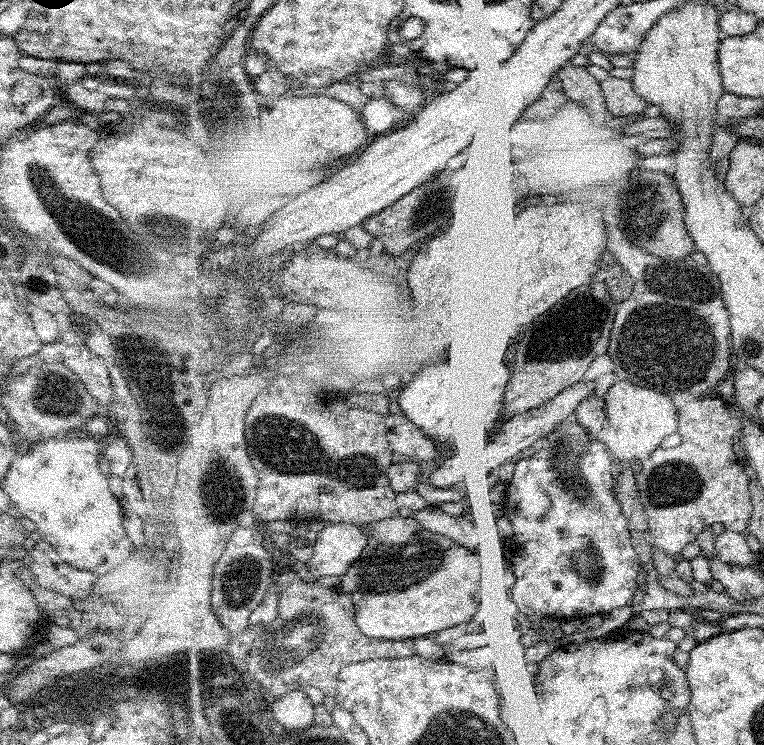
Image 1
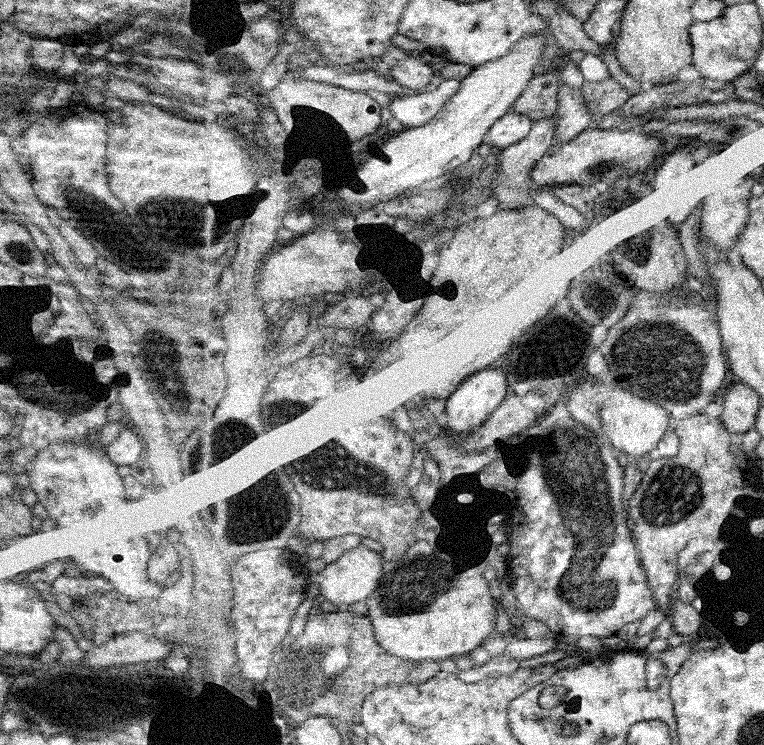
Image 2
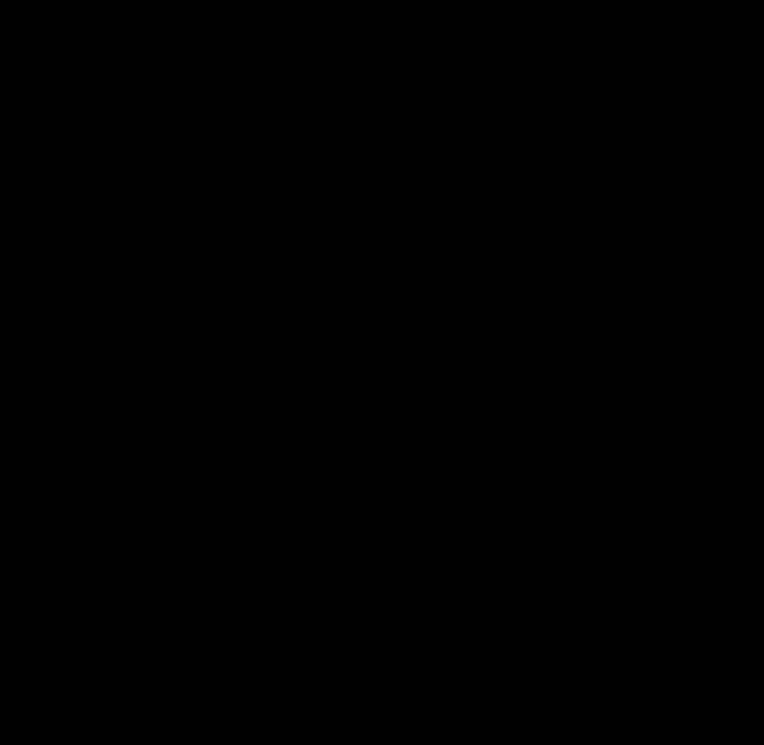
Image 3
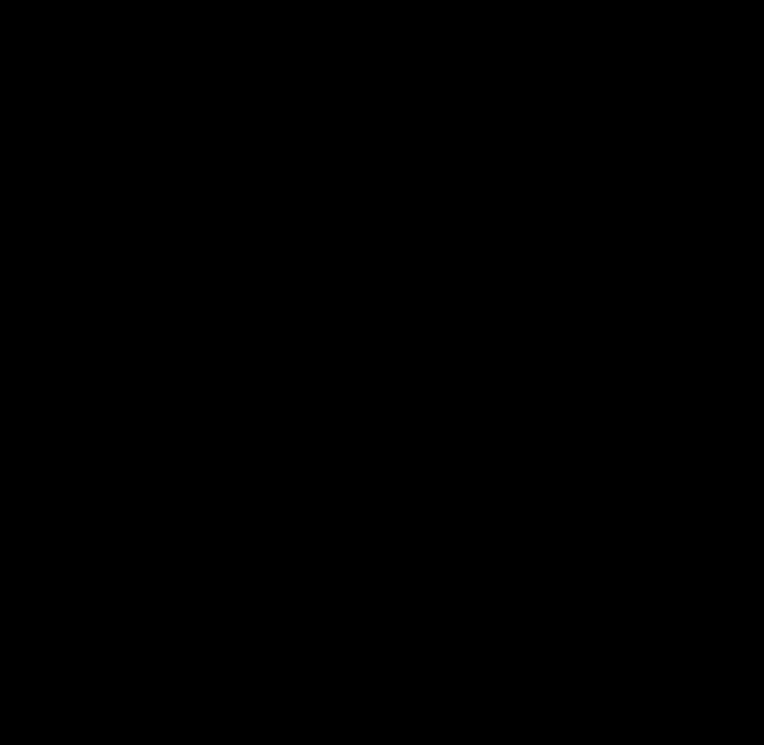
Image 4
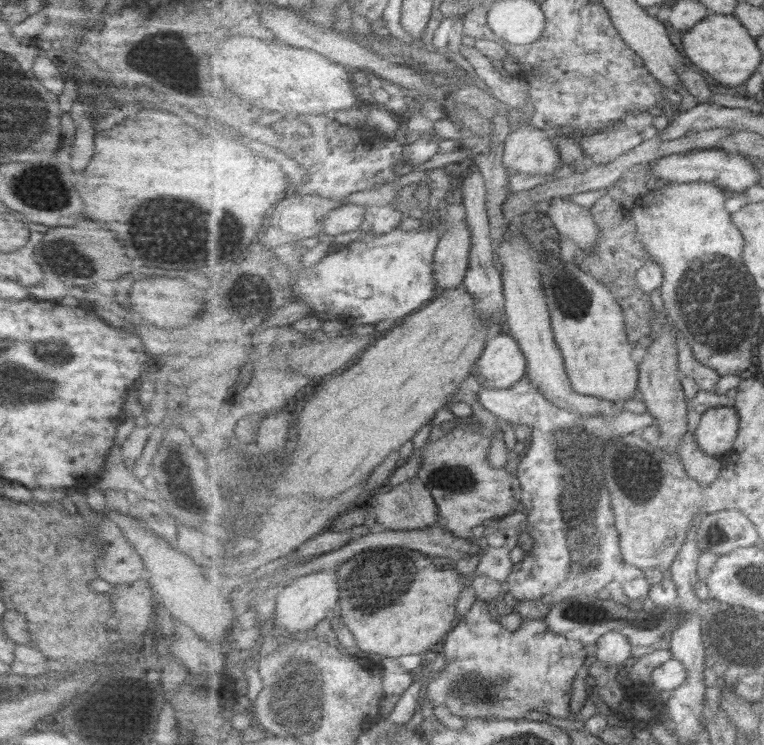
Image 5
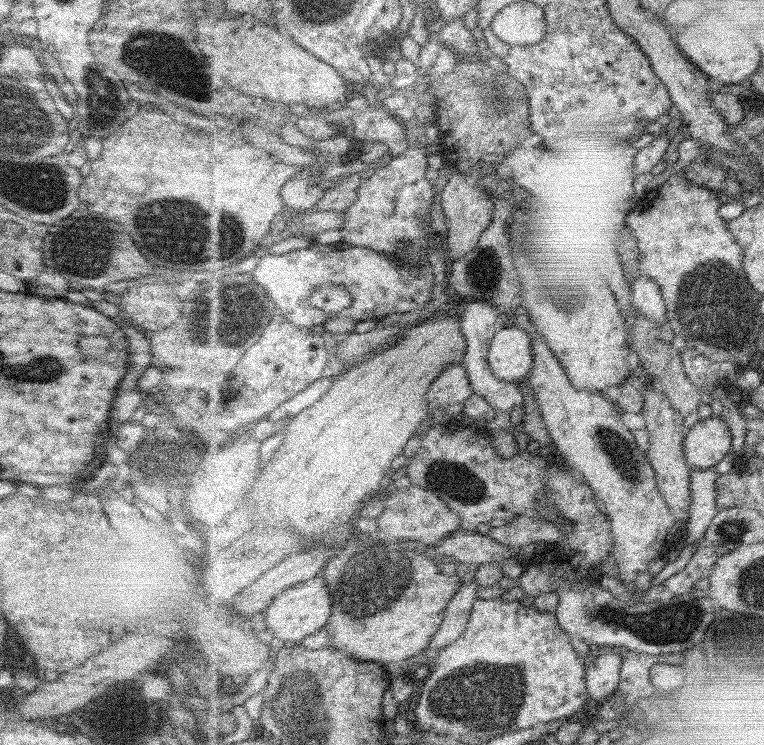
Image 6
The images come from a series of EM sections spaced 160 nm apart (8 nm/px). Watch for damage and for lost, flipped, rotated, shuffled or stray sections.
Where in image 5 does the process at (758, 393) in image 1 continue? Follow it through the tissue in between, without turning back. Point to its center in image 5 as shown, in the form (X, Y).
(717, 434)

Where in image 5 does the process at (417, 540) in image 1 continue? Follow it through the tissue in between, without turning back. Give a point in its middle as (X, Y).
(396, 602)

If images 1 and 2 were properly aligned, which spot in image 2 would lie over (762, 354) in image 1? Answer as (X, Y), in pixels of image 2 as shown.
(753, 365)

